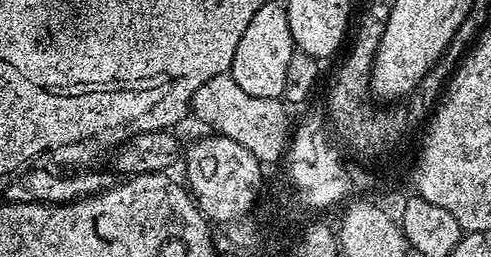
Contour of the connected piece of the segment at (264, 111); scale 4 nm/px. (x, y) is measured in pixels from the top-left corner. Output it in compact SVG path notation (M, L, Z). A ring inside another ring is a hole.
M225 72L202 82L193 95L190 113L202 124L209 125L213 134L242 143L242 147L246 147L246 151L250 151L261 163L268 163L279 162L285 156L290 142L287 111L283 100L257 99L254 95L246 95L246 91L242 91L242 87L238 87L232 76Z

